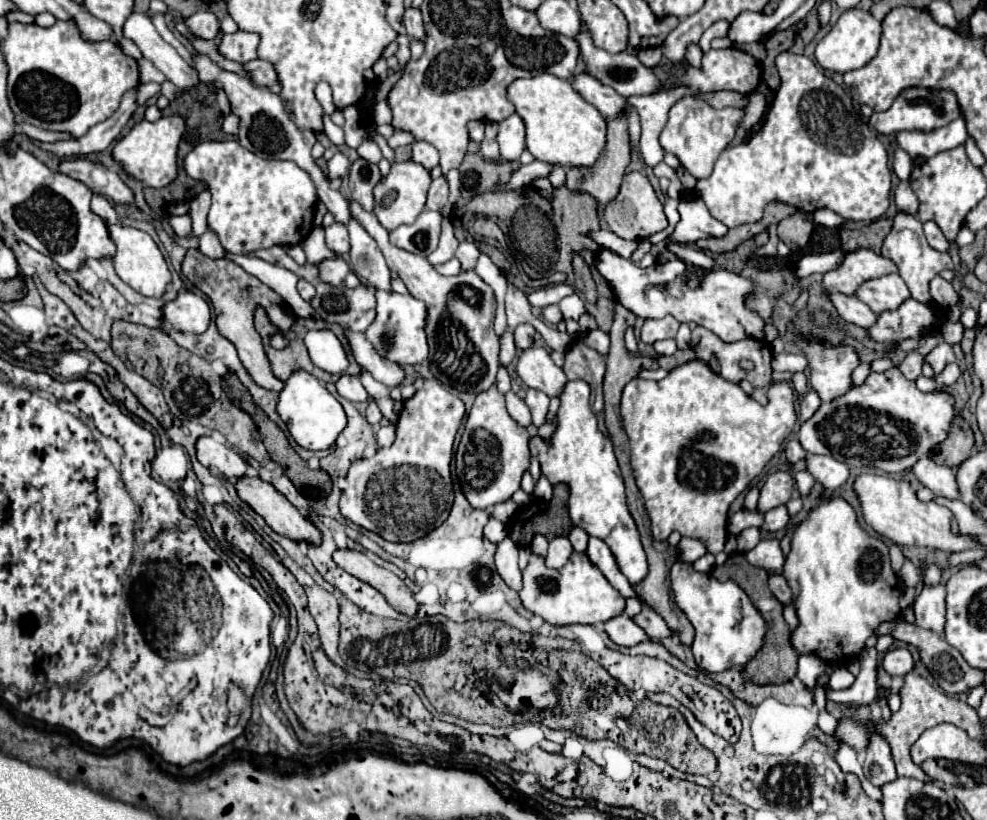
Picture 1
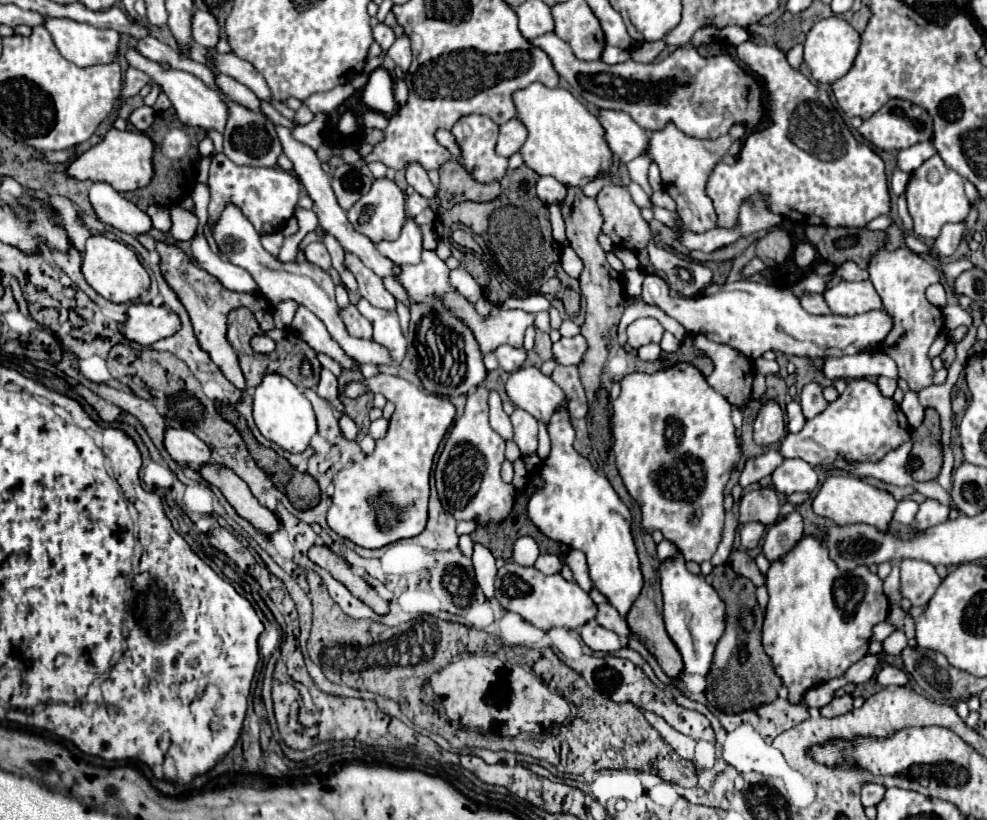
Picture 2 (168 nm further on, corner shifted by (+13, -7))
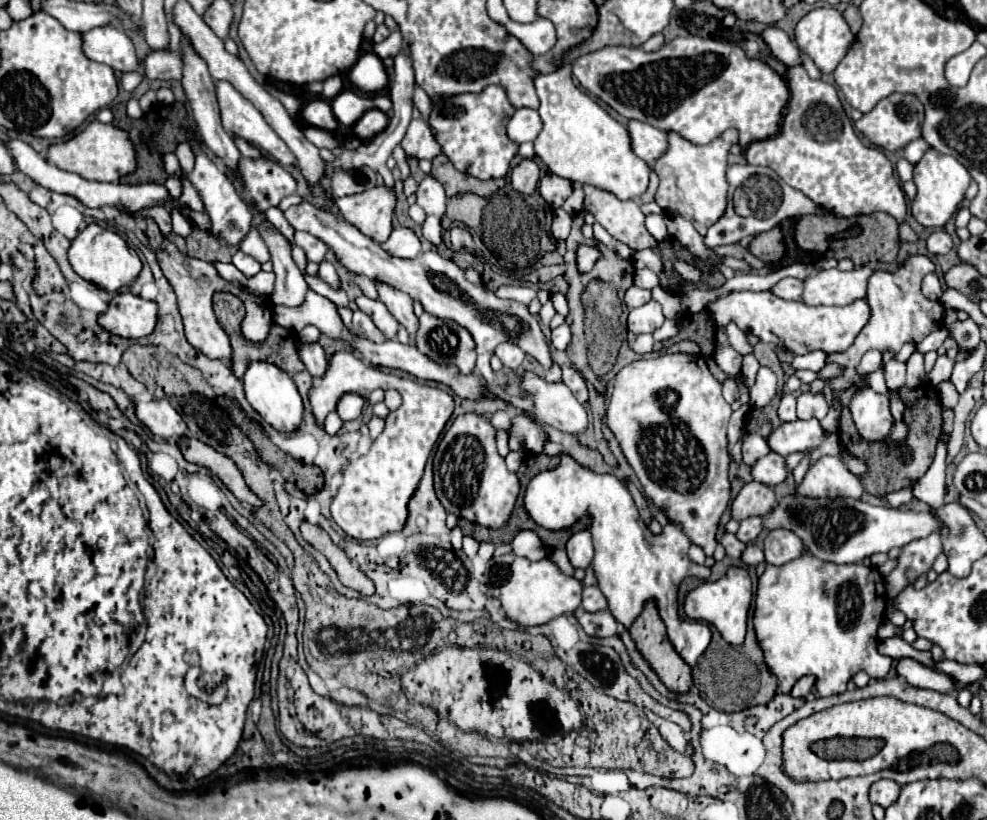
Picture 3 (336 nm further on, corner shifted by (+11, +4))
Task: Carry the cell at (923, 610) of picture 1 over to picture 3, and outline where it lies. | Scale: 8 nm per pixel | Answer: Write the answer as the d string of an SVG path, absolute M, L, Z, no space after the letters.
M932 533L930 537L910 541L902 547L902 553L898 557L896 569L886 579L888 597L896 597L902 589L908 585L914 585L914 581L928 573L936 561L936 557L942 553L942 539L938 533Z

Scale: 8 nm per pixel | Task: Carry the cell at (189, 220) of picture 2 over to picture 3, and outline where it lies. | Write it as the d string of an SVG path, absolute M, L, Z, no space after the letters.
M182 179L182 181L184 181L184 193L182 193L182 197L178 199L180 205L182 205L184 209L190 209L190 211L204 211L204 203L202 203L198 191L196 191L186 179Z

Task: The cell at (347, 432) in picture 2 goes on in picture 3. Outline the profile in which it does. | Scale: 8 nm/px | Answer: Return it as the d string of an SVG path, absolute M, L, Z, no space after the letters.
M332 411L332 413L326 417L326 421L324 421L324 429L326 429L330 435L334 435L334 433L338 433L340 427L342 427L342 419L340 419L340 415L338 415L336 411Z

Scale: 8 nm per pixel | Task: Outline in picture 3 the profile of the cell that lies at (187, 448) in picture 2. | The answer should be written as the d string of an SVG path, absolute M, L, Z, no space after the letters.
M134 399L136 403L136 417L144 423L144 427L148 427L156 437L160 439L182 439L188 435L188 427L184 423L184 419L176 413L176 409L168 403L168 401L138 401Z

